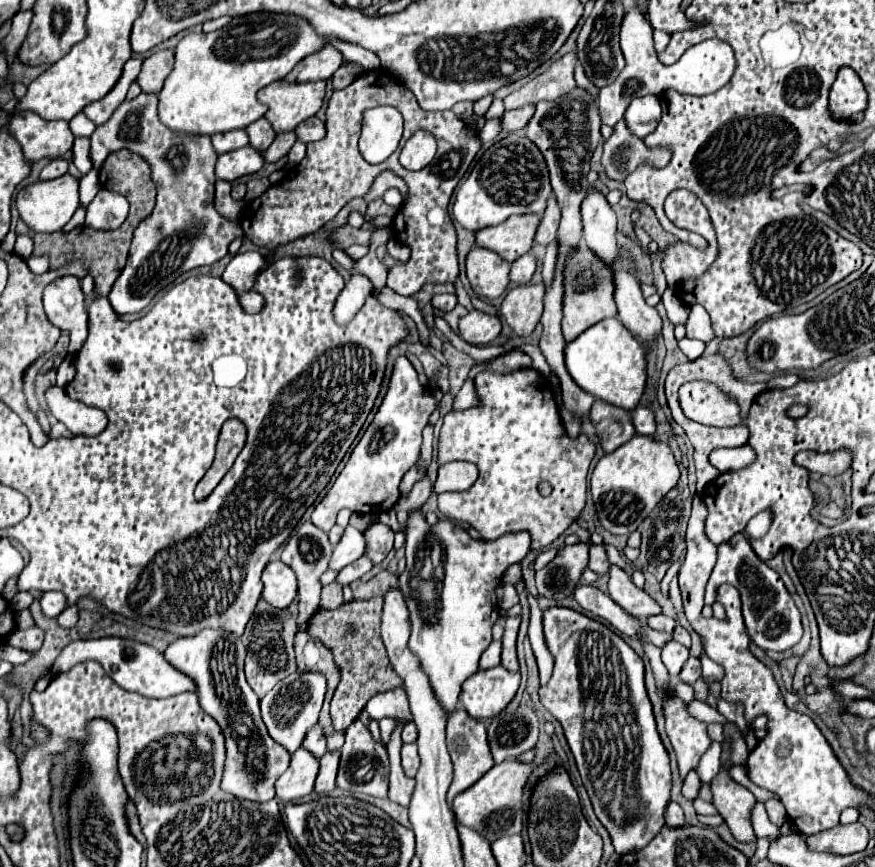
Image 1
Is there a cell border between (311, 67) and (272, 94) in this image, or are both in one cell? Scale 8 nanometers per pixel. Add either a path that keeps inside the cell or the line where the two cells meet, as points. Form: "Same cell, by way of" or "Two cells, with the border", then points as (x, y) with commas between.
Two cells, with the border (283, 80), (287, 83), (291, 82), (300, 84), (325, 80)

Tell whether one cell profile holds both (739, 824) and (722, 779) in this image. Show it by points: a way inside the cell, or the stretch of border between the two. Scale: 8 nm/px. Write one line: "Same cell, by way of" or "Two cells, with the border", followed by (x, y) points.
Same cell, by way of (730, 803)

